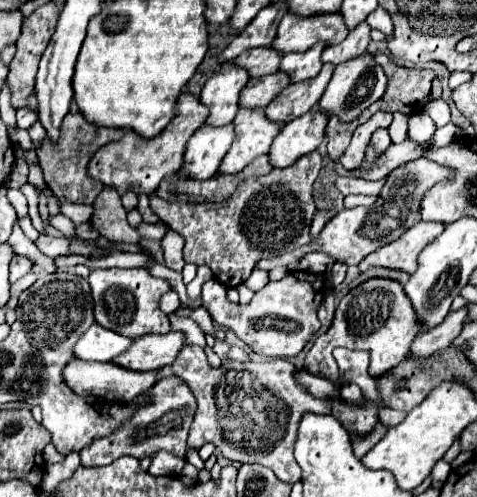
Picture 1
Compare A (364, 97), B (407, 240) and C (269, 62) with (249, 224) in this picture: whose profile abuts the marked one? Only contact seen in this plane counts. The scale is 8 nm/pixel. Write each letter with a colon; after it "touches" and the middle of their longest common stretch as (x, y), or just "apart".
A: apart
B: apart
C: apart

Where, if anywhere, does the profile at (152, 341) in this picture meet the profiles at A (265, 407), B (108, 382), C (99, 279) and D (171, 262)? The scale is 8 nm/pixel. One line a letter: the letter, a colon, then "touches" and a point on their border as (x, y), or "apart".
A: touches (173, 361)
B: touches (132, 370)
C: touches (152, 333)
D: apart

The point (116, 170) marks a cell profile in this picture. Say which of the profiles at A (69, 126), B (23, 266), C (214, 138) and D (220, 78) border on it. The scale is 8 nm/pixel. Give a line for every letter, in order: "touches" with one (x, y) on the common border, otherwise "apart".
A: touches (94, 154)
B: apart
C: touches (185, 148)
D: touches (206, 109)

